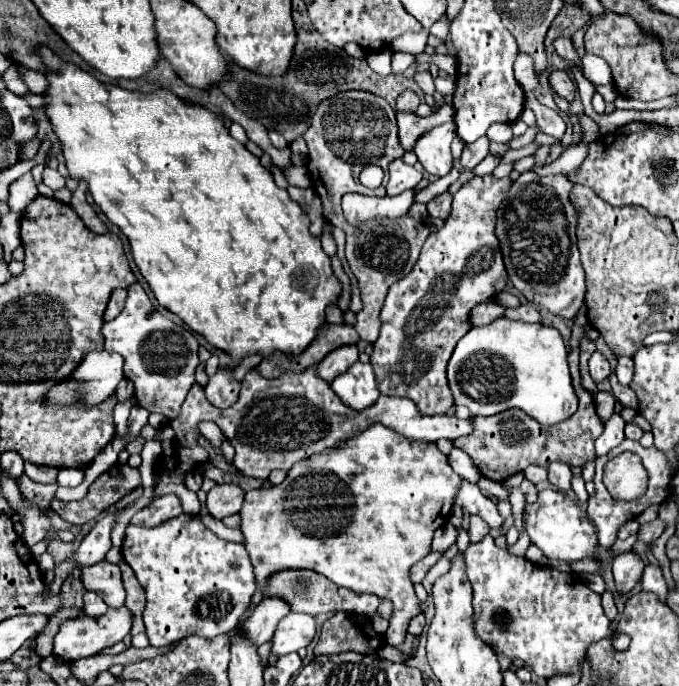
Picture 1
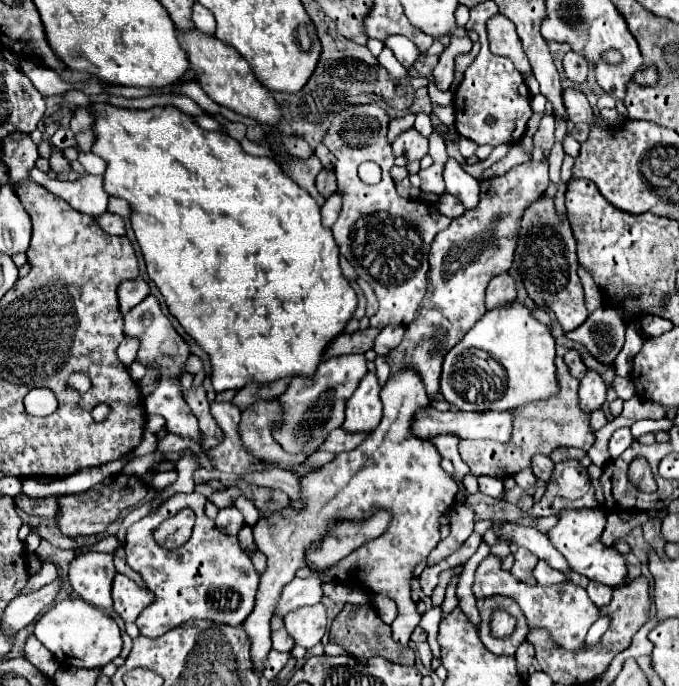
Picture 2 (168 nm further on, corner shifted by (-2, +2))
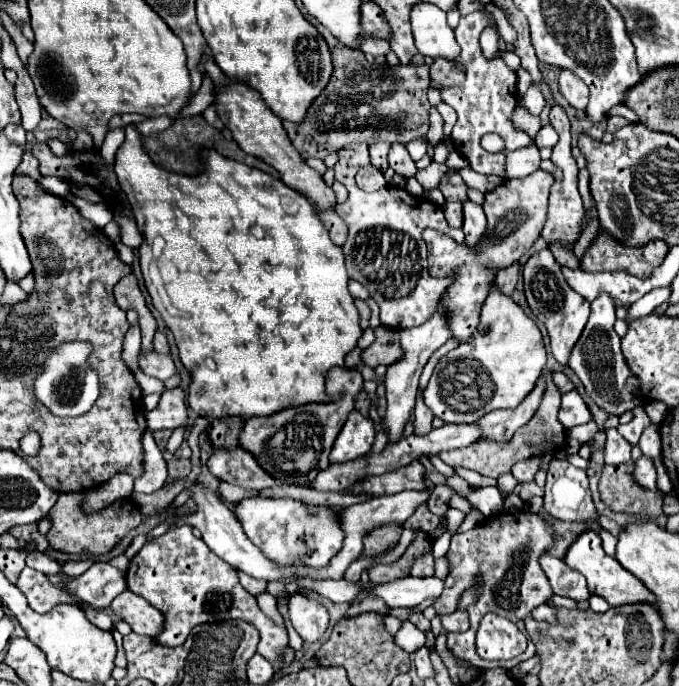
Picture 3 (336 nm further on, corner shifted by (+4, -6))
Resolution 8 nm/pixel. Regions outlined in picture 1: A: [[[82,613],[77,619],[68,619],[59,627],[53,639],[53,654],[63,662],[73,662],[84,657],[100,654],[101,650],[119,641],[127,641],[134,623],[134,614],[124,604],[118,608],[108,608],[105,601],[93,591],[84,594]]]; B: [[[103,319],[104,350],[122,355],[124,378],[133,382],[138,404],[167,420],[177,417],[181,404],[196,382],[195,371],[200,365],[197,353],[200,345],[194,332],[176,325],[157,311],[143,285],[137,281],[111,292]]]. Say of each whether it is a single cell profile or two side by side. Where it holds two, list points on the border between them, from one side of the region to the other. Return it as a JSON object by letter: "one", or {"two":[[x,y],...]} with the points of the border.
{"A":{"two":[[108,608],[96,618],[86,616],[82,611]]},"B":{"two":[[126,288],[124,303],[117,316],[112,320],[104,322]]}}

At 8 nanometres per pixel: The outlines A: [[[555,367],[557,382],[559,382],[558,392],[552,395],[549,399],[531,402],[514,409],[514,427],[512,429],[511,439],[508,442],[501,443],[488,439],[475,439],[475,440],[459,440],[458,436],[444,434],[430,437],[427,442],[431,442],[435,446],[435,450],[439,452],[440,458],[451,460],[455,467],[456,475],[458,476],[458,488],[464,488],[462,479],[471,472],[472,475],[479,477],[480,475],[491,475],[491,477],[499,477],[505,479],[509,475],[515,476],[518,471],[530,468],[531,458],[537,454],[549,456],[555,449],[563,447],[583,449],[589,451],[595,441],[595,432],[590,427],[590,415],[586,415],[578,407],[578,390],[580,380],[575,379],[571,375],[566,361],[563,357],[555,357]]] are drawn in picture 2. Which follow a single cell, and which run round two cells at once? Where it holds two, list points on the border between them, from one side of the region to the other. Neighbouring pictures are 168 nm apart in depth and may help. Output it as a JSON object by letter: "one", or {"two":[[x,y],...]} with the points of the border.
{"A":{"two":[[460,440],[457,443],[458,453],[470,471]]}}

